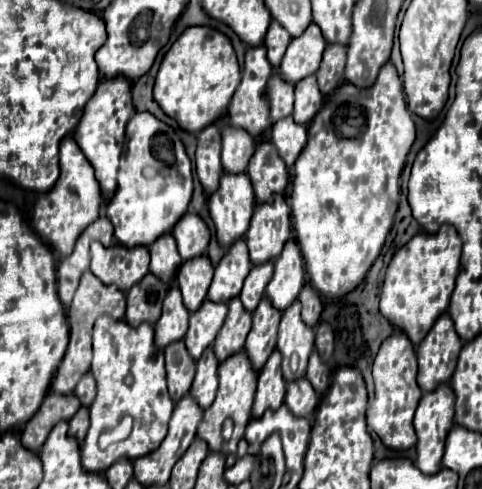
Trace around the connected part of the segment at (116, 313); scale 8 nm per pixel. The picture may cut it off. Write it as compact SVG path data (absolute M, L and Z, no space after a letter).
M84 272L80 278L80 286L74 294L74 300L68 310L68 322L70 322L70 344L68 350L58 366L58 372L52 380L52 390L60 394L70 394L80 380L80 374L86 374L90 370L90 360L92 360L92 326L98 316L110 316L114 320L124 318L124 292L116 288L114 284L104 284L100 278L96 278L92 272Z

